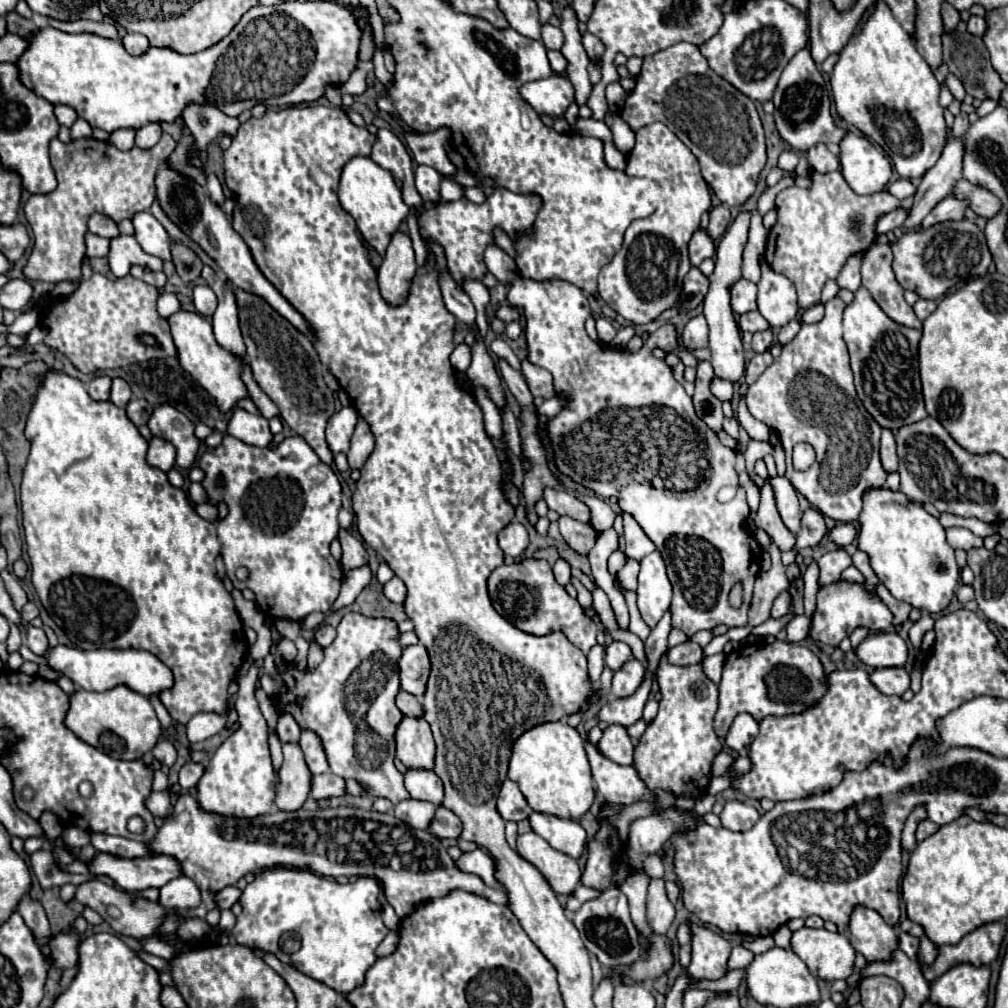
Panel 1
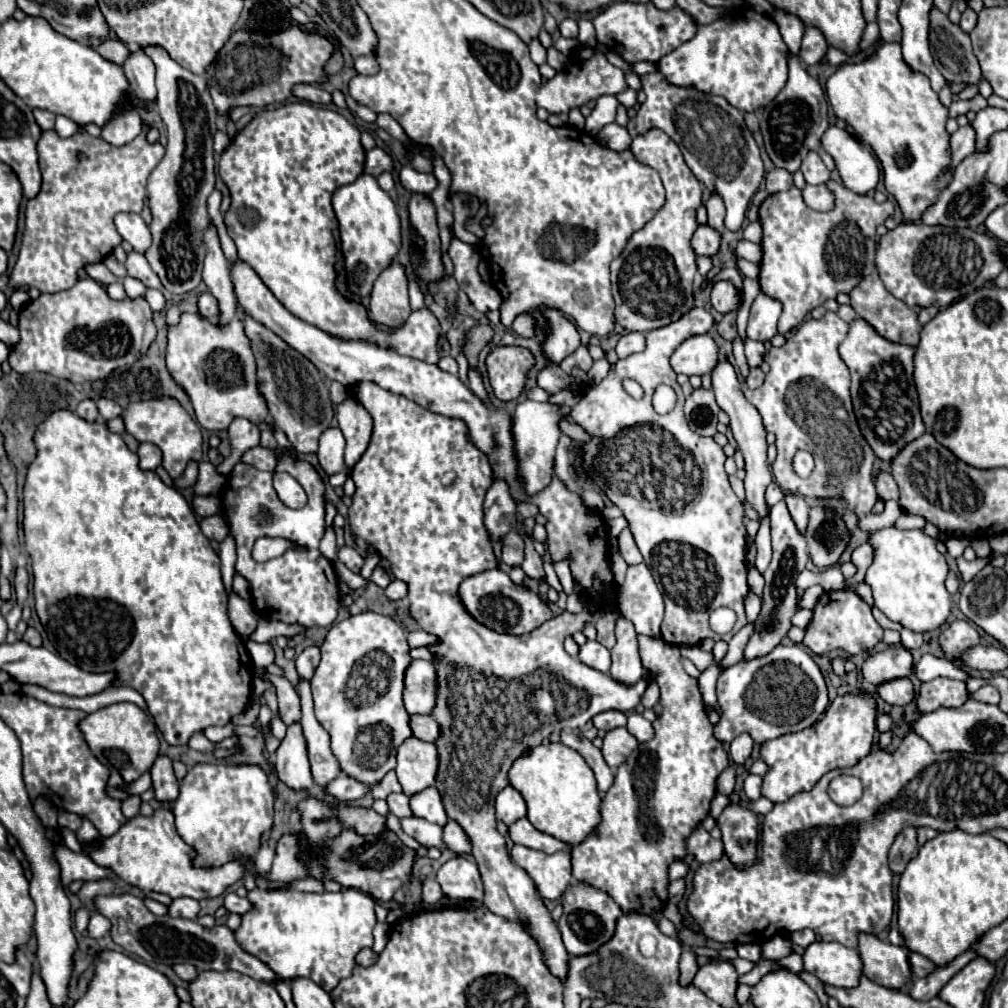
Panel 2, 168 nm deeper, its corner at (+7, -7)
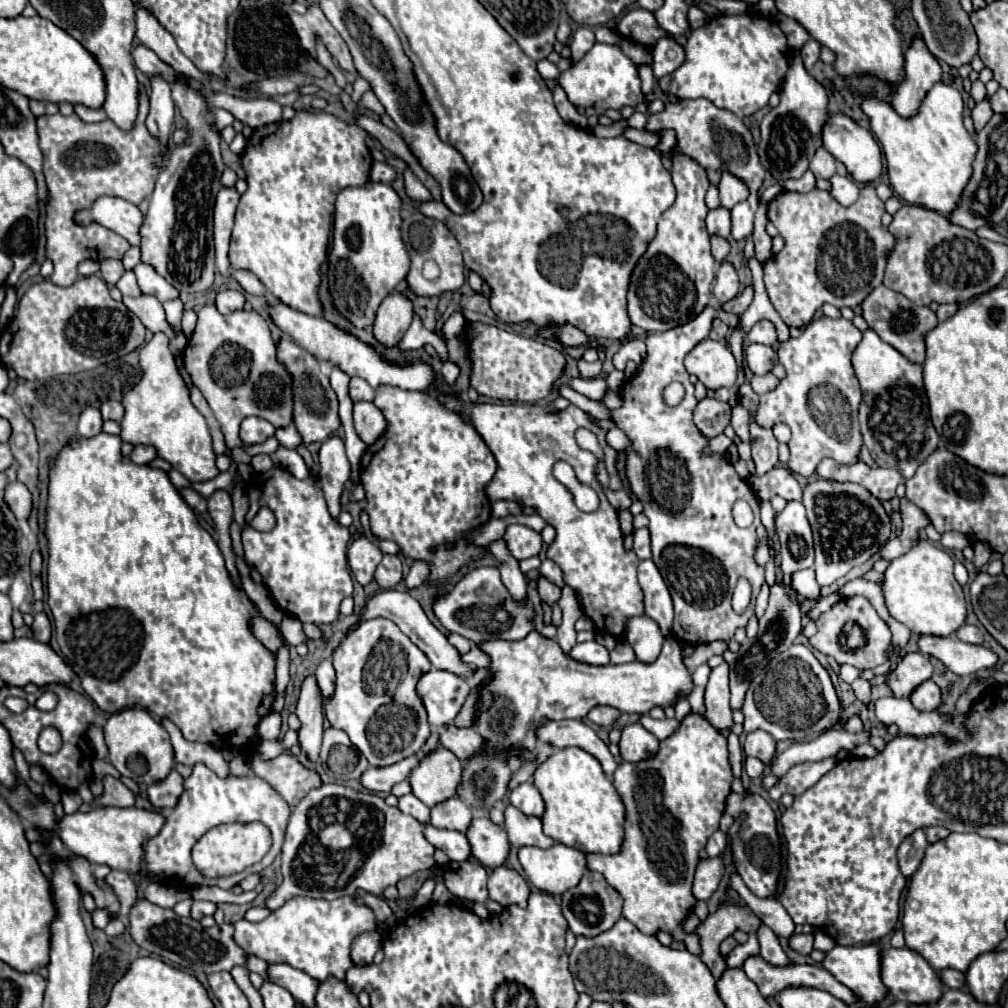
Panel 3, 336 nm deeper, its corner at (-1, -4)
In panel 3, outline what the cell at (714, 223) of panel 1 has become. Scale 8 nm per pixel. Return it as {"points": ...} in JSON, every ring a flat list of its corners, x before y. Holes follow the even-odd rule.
{"points":[[723,173,721,183,719,183,719,199,721,199,721,207,731,209,733,205,737,205,739,201,743,201,749,195,749,189,745,187,745,183,741,183,735,175,731,173]]}

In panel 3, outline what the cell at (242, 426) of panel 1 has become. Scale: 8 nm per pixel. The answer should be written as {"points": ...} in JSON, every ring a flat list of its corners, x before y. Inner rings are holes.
{"points":[[247,417,241,423,241,441,243,443,263,443,265,439,273,437,275,427,261,417]]}

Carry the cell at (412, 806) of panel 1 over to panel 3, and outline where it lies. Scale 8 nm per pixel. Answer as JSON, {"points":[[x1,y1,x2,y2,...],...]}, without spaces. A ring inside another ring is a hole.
{"points":[[425,823,423,825,423,835,427,837,427,841,433,847,445,851,445,855,451,861,465,861,471,855,469,841,463,833,455,833,451,829,435,829,431,823]]}

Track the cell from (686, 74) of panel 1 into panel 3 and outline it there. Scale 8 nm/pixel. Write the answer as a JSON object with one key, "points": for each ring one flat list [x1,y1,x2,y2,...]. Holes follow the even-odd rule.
{"points":[[679,99,677,103,665,103,665,111,655,113,647,119,645,131,655,133,659,129,675,129,677,131,677,151,689,155,695,159,701,167,713,169,713,171,727,171,735,177,739,177,749,187,749,197,741,203,737,203,731,209,731,237,733,239,745,239,753,233,753,219,755,211,759,207,759,187,765,179,765,169,759,161,759,153,755,149,755,141,751,131,745,127,745,123,731,111,715,107,707,99]]}

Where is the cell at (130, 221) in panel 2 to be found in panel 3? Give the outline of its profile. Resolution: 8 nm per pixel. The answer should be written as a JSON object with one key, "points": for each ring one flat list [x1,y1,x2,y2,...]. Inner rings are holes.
{"points":[[99,197,91,209,79,211,75,215,77,223,97,221,103,227,119,233,131,245,139,245,139,225,143,225,145,217,137,209,137,205,119,199,119,197]]}

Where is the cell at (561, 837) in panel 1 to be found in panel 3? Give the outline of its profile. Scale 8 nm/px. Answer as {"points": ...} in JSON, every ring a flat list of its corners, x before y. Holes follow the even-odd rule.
{"points":[[507,805,505,809,505,829,507,829,509,841,515,847,533,845,533,847,547,849,555,845,555,841,543,833,539,817,527,817,513,805]]}

